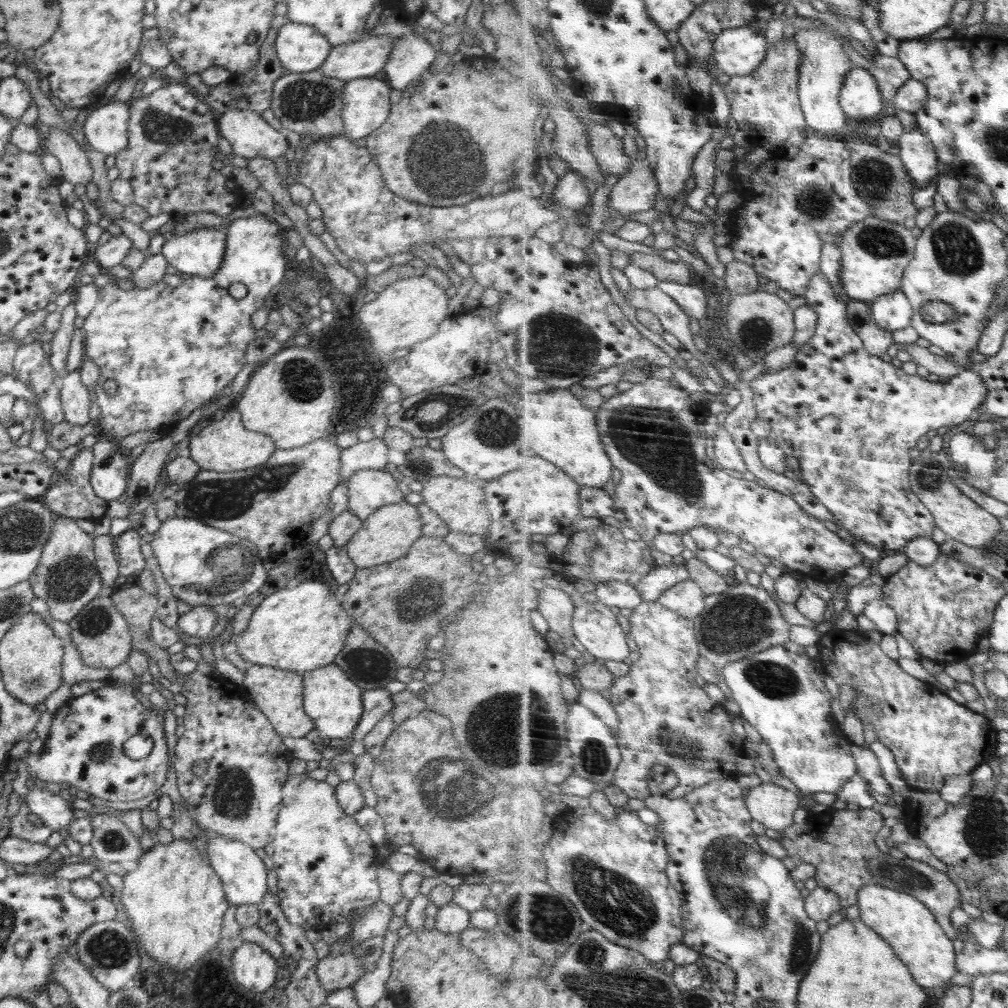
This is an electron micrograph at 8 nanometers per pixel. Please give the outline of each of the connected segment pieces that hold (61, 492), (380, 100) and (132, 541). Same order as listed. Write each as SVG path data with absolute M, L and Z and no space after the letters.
M84 447L79 450L74 459L69 461L67 474L61 477L55 477L48 490L42 495L42 503L48 507L48 510L55 512L60 517L71 519L86 518L97 524L106 515L108 501L98 498L92 488L89 478L93 467L93 450L92 447Z
M382 76L357 78L345 81L342 91L343 107L340 113L344 123L344 136L352 142L366 138L388 118L391 86Z
M136 527L116 536L113 543L119 562L119 574L138 576L146 568L146 563L141 551L141 536Z

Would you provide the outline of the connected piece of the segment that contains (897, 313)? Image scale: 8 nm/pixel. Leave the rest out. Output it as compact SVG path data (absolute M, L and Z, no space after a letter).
M903 289L877 298L872 310L876 322L888 332L908 328L915 317L912 301Z

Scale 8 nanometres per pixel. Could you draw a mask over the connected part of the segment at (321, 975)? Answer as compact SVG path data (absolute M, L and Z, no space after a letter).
M349 951L323 957L316 969L321 987L329 993L352 986L366 972L364 961Z

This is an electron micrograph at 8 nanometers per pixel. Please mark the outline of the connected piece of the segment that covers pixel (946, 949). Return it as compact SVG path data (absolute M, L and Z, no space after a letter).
M874 882L861 890L860 898L861 900L858 902L861 910L860 918L870 928L877 930L878 934L881 934L894 947L897 955L912 970L914 978L926 988L934 988L934 986L946 988L959 970L954 939L945 931L945 927L938 922L937 915L913 894Z

